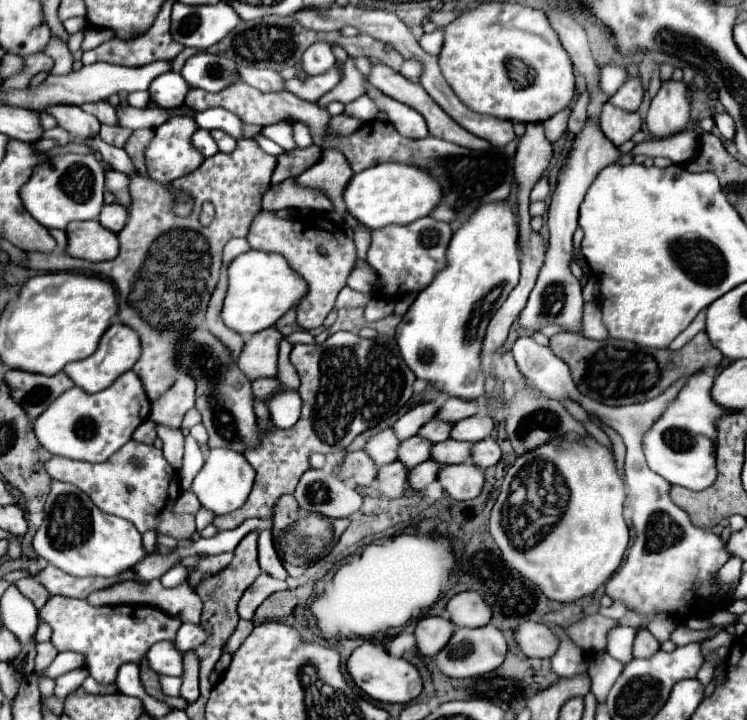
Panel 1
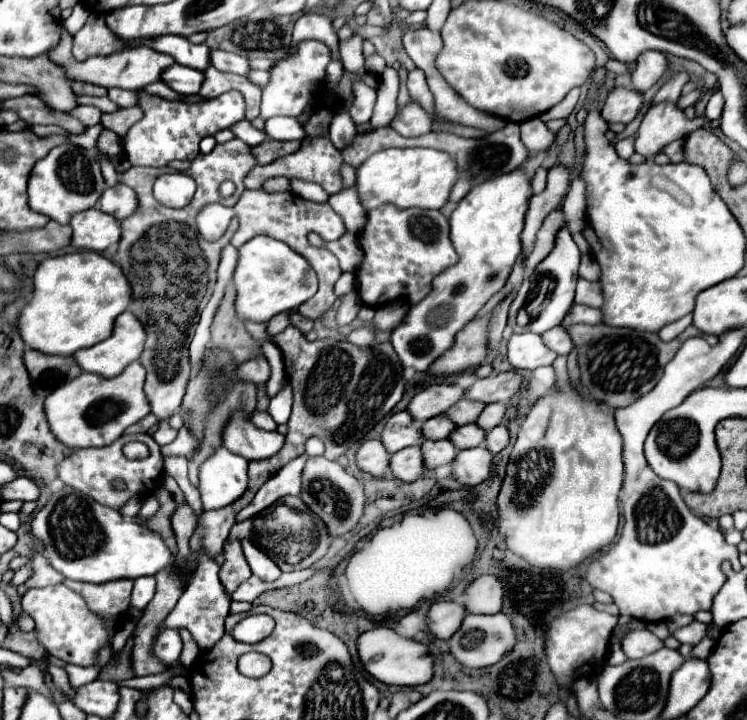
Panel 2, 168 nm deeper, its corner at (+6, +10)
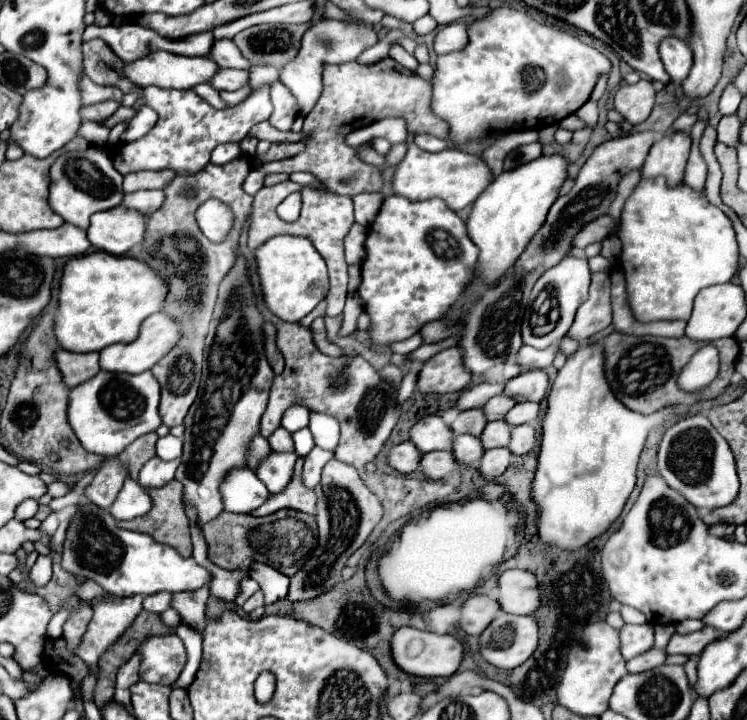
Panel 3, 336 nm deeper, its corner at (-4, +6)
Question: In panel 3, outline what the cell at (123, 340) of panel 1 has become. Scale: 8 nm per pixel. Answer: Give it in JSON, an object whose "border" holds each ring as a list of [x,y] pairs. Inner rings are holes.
{"border":[[[156,312],[142,322],[140,334],[134,342],[110,344],[104,350],[100,350],[100,368],[106,372],[140,374],[144,370],[150,370],[178,342],[178,338],[180,338],[180,326],[170,316],[166,316],[164,312]]]}

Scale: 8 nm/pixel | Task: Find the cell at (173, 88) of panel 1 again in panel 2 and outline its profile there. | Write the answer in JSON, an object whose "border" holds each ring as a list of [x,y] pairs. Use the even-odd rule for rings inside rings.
{"border":[[[174,64],[172,68],[168,68],[168,72],[164,72],[162,80],[166,84],[170,84],[170,88],[180,94],[198,94],[198,90],[204,82],[204,72]]]}

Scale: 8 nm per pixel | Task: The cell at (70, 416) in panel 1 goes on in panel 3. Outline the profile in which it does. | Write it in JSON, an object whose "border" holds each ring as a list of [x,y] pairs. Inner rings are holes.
{"border":[[[150,370],[142,374],[98,372],[94,378],[70,390],[68,422],[84,450],[100,456],[116,456],[138,436],[154,432],[160,424],[160,386]]]}

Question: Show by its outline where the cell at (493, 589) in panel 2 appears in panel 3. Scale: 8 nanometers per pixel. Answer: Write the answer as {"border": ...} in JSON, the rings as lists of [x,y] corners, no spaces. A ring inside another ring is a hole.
{"border":[[[506,570],[498,578],[498,604],[508,614],[532,614],[540,606],[536,578],[524,570]]]}

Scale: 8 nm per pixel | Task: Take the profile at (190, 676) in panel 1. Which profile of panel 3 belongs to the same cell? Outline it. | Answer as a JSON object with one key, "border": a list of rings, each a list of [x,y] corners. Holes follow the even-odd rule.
{"border":[[[204,584],[200,590],[194,592],[174,592],[170,606],[180,614],[182,624],[202,634],[206,628],[204,612],[208,598],[210,598],[210,584]]]}

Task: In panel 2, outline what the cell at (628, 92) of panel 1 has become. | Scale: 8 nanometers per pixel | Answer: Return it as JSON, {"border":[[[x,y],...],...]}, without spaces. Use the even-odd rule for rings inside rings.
{"border":[[[646,50],[640,54],[636,68],[632,72],[632,82],[638,92],[646,92],[650,86],[654,86],[668,70],[668,58],[664,52],[658,50]]]}

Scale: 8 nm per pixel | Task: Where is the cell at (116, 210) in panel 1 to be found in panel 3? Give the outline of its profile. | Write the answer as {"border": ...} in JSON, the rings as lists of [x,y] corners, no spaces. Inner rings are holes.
{"border":[[[138,190],[138,192],[128,192],[122,198],[122,206],[142,212],[144,216],[154,214],[164,202],[162,190]]]}

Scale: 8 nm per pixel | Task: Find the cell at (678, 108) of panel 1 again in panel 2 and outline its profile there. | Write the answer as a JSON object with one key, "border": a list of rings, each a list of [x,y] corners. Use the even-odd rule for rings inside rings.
{"border":[[[656,104],[642,118],[634,148],[646,160],[652,160],[656,154],[662,152],[664,146],[702,128],[704,122],[706,120],[702,118],[688,120],[684,112],[676,108],[676,104]]]}

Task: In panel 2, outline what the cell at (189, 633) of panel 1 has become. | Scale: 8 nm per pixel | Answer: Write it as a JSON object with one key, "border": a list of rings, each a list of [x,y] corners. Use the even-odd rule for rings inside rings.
{"border":[[[164,630],[160,632],[160,636],[156,638],[154,646],[152,646],[152,654],[166,666],[170,668],[178,658],[180,658],[180,652],[182,652],[182,640],[180,640],[180,634],[178,630]]]}

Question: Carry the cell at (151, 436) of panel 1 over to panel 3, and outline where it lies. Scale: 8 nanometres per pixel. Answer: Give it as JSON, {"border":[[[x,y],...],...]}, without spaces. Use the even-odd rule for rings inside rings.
{"border":[[[150,432],[150,434],[144,434],[140,436],[134,444],[130,444],[124,452],[122,452],[122,458],[128,462],[130,466],[130,478],[138,480],[138,472],[140,468],[152,458],[156,456],[156,440],[158,440],[158,434],[156,432]]]}

